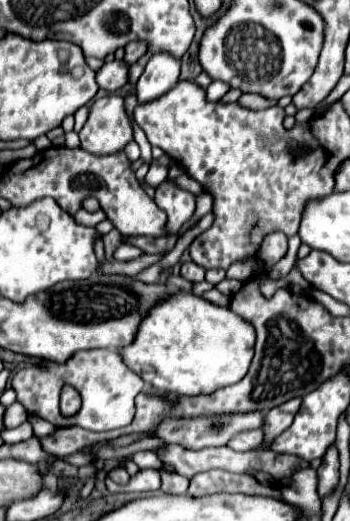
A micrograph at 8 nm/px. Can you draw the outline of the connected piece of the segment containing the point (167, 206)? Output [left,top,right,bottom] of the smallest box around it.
[154,180,196,236]

